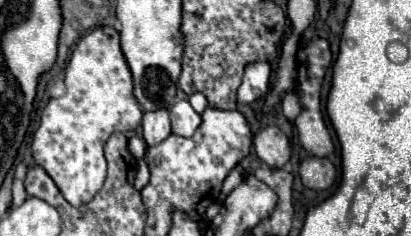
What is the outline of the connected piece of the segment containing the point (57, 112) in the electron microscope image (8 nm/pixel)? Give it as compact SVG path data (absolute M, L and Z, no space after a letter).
M109 26L85 34L65 68L67 92L51 98L33 134L31 156L57 184L73 206L87 204L103 186L107 162L103 146L113 132L131 132L141 124L143 110L133 94L133 78L119 46L119 32Z

